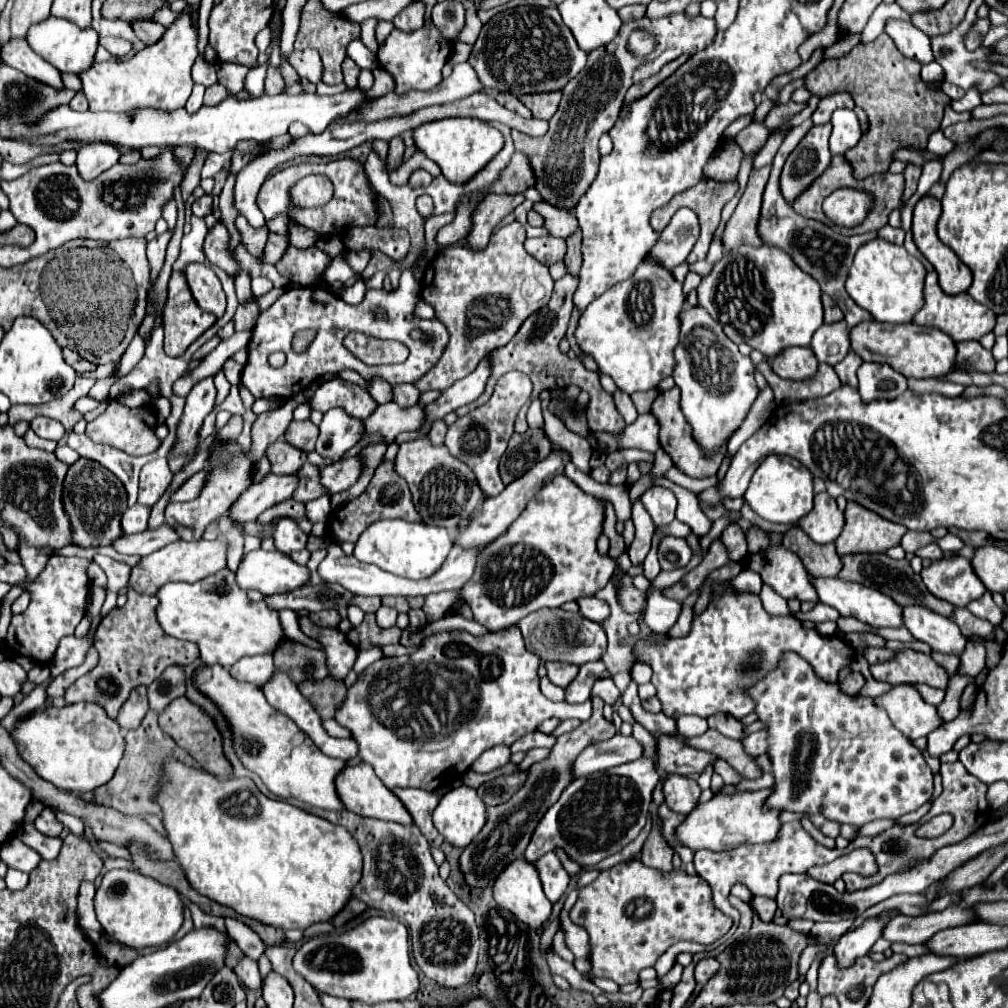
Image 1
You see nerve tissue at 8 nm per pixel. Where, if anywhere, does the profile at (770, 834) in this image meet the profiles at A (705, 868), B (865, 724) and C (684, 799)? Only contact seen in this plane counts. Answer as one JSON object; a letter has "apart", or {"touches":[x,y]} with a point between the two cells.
{"A":{"touches":[743,844]},"B":{"touches":[772,807]},"C":{"touches":[691,810]}}

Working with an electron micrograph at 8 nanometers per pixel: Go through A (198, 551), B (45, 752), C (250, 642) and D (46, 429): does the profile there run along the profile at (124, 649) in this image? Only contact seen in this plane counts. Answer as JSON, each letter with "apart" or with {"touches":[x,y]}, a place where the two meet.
{"A":{"touches":[141,593]},"B":{"touches":[93,703]},"C":{"touches":[172,635]},"D":"apart"}

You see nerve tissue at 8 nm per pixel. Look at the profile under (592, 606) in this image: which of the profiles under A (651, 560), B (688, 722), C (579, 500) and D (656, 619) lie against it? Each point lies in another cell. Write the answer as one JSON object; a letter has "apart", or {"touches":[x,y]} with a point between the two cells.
{"A":"apart","B":"apart","C":{"touches":[584,595]},"D":"apart"}

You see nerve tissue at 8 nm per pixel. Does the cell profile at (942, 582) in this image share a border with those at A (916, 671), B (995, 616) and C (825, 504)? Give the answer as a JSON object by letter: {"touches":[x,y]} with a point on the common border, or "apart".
{"A":"apart","B":{"touches":[975,599]},"C":"apart"}

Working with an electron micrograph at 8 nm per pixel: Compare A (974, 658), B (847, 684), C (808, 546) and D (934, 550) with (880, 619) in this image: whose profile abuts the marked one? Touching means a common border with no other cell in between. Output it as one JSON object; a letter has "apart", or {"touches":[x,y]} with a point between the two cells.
{"A":"apart","B":"apart","C":{"touches":[823,576]},"D":"apart"}

